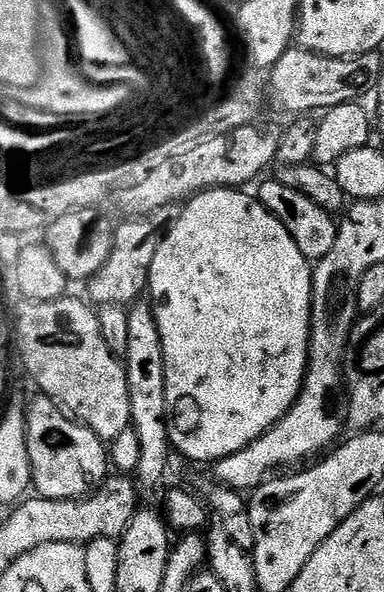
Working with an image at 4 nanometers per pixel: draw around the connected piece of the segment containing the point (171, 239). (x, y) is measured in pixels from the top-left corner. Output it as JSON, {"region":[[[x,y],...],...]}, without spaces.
{"region":[[[221,188],[206,190],[188,199],[181,209],[180,219],[174,228],[162,240],[158,252],[154,252],[154,264],[150,264],[147,297],[158,324],[158,336],[162,336],[162,356],[166,360],[166,408],[168,409],[168,441],[171,449],[176,450],[184,458],[192,462],[221,462],[226,456],[234,456],[234,452],[242,452],[254,440],[258,440],[282,416],[290,412],[290,408],[298,400],[300,389],[304,383],[304,373],[308,371],[308,345],[310,344],[310,328],[312,327],[312,271],[313,263],[309,262],[302,252],[298,252],[298,244],[294,244],[294,236],[282,228],[282,224],[260,203],[259,197],[252,198],[240,188]]]}

